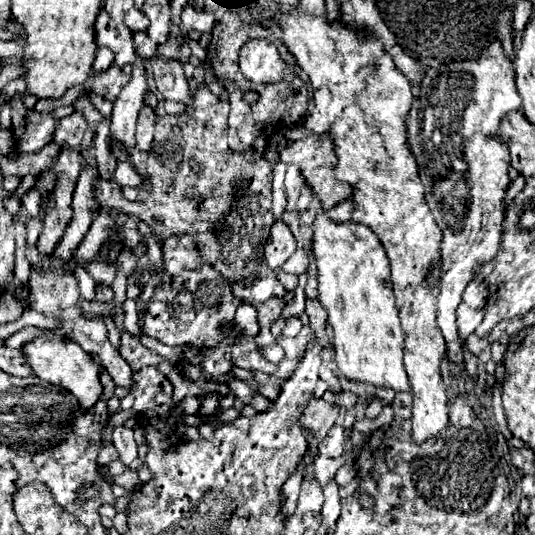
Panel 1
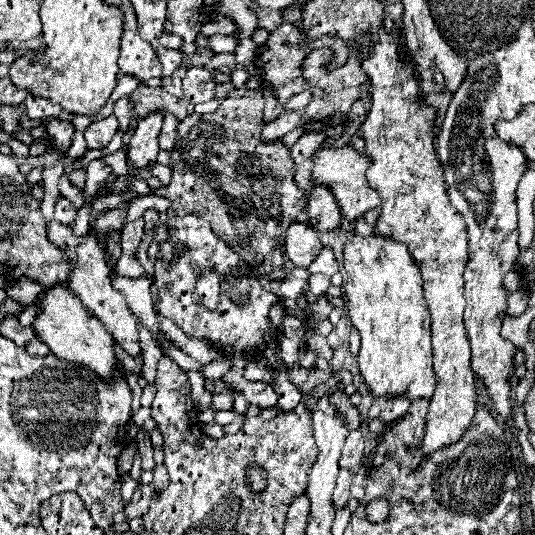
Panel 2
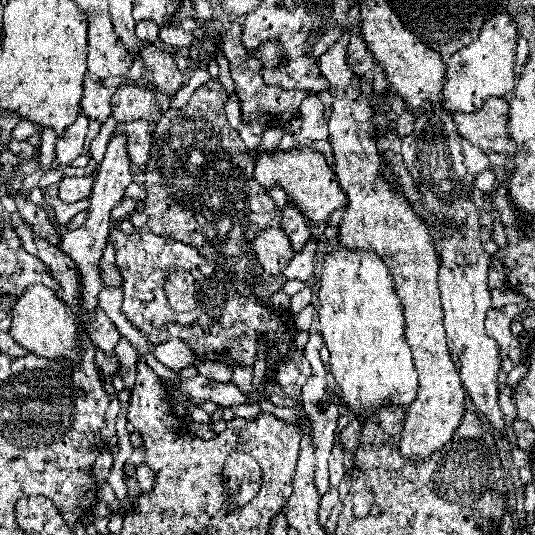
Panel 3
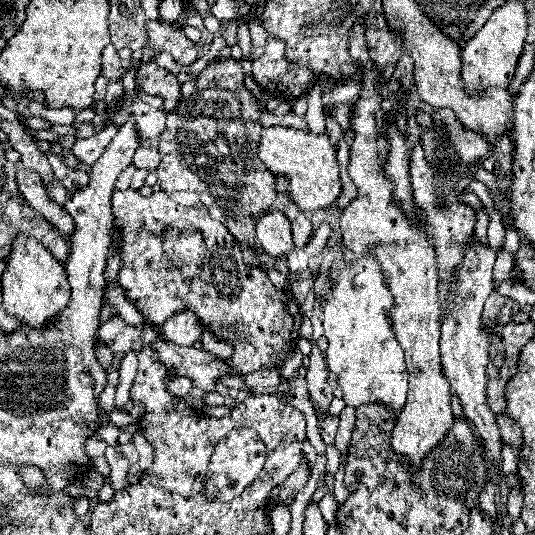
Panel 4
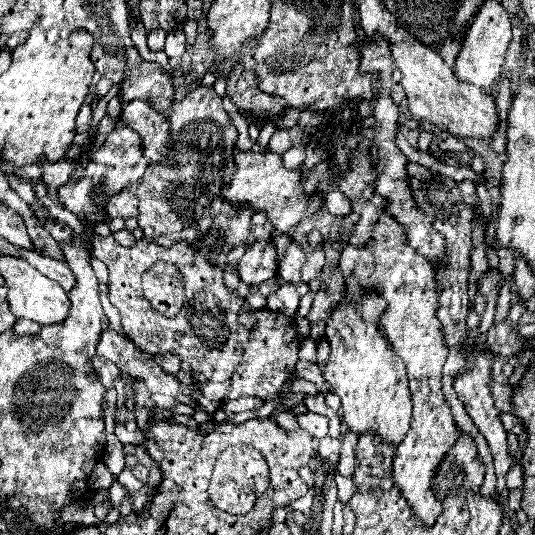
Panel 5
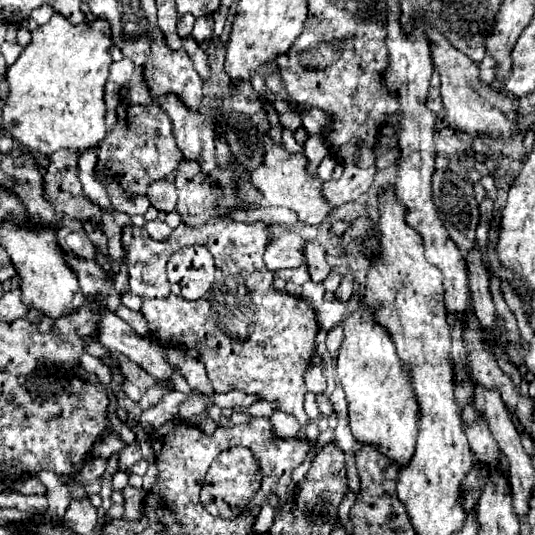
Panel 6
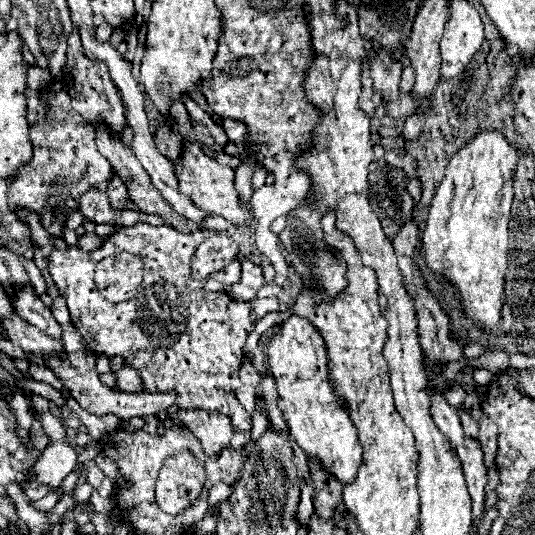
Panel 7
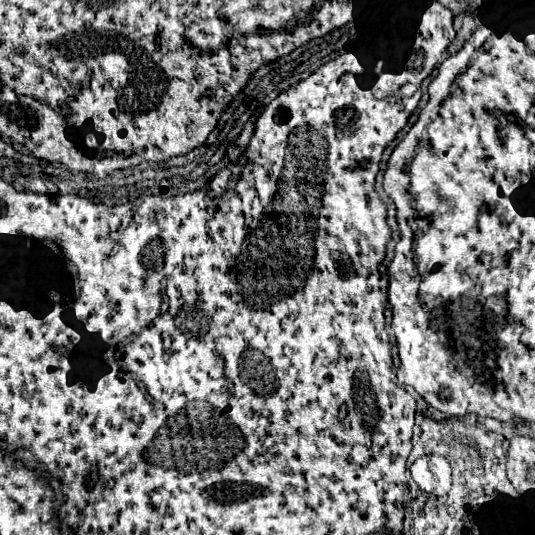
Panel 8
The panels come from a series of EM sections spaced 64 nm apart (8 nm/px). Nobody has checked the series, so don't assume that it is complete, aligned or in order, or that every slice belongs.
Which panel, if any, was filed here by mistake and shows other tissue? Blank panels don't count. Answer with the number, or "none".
8

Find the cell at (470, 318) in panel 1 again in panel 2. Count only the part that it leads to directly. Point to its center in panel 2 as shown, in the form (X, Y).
(517, 303)

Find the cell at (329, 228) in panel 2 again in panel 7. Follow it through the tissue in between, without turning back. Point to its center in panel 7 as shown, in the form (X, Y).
(252, 276)

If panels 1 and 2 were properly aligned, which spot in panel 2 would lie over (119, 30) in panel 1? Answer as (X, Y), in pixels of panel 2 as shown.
(149, 48)

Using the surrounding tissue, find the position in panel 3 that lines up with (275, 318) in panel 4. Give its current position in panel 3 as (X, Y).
(268, 333)

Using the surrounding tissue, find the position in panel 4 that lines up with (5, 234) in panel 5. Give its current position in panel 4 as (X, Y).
(19, 190)

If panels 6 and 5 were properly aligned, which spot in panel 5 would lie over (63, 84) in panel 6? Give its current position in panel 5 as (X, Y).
(37, 107)

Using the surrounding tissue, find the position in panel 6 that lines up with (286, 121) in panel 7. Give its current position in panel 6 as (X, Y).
(354, 115)

